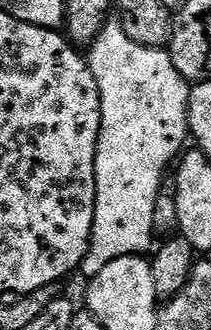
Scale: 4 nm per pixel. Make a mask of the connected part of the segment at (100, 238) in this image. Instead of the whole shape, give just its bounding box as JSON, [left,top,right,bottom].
[81,20,191,280]

